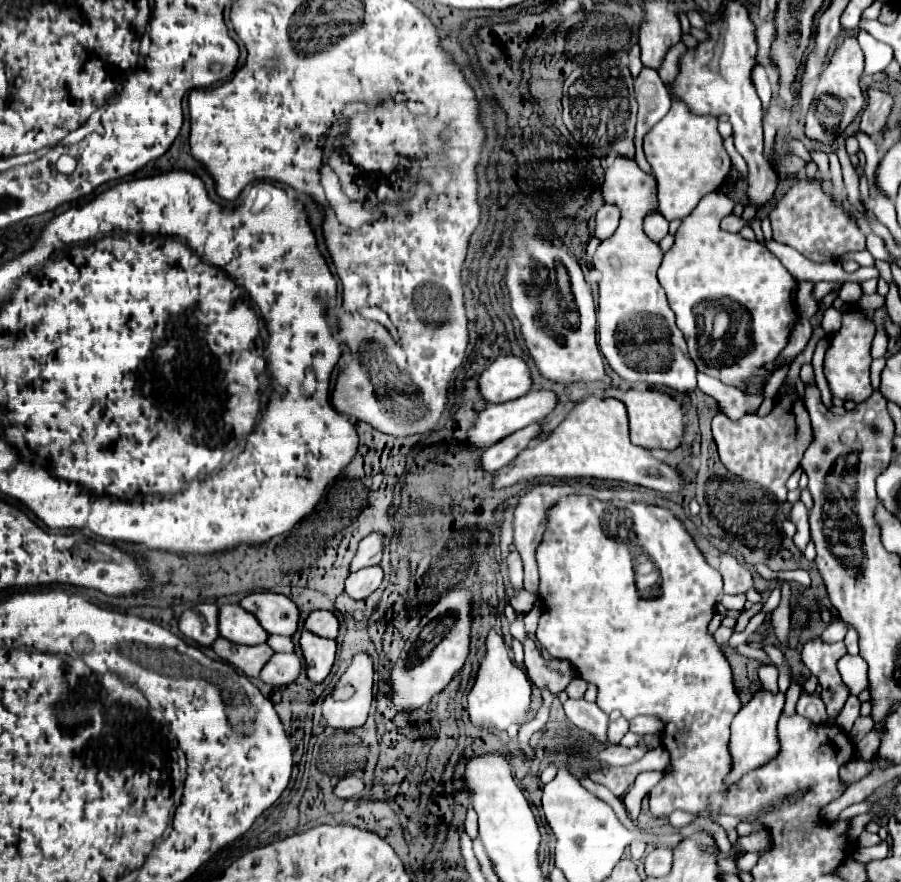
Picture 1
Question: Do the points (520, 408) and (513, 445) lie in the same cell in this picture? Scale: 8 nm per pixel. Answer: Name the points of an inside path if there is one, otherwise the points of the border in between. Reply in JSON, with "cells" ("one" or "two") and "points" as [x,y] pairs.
{"cells":"two","points":[[481,450],[489,448],[492,444],[500,442],[506,436],[510,436],[510,434],[526,428],[526,426],[543,423]]}

